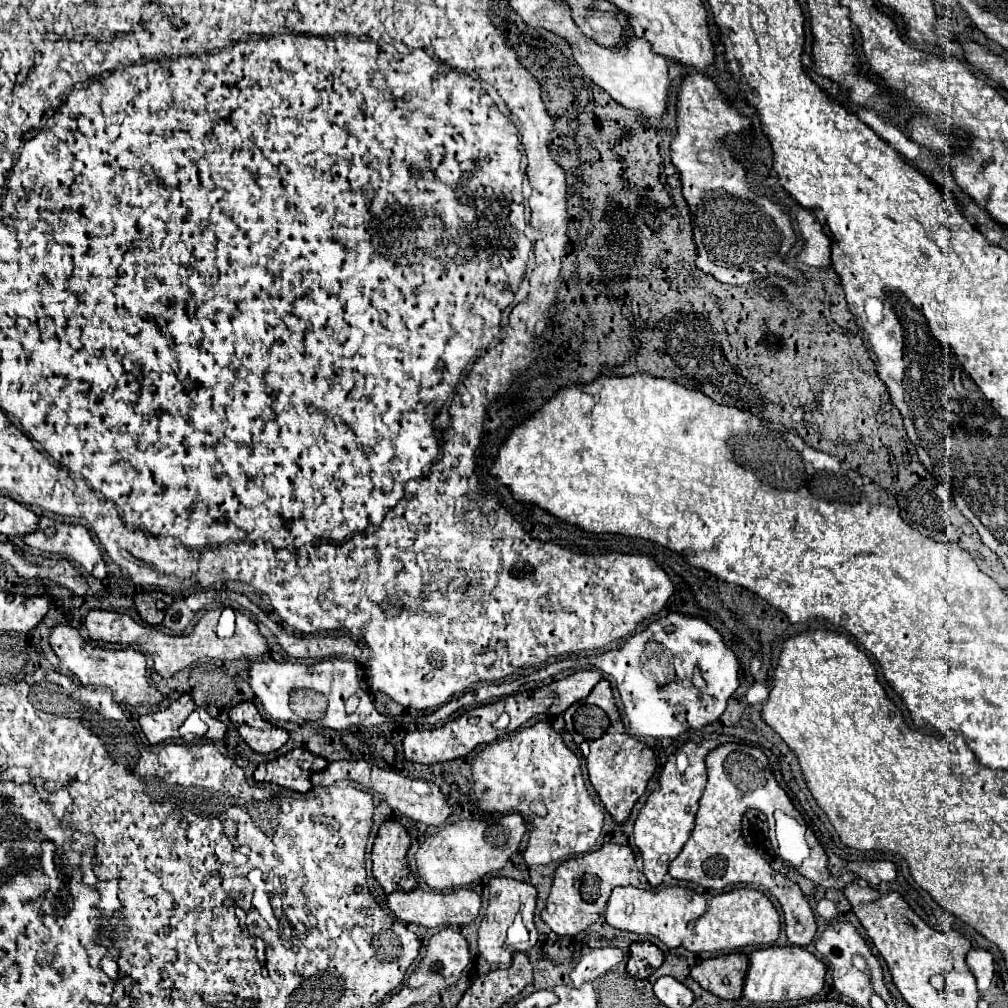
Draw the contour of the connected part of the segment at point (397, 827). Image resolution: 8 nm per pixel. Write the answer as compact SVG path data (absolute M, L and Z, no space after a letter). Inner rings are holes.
M387 820L379 828L371 858L373 858L373 876L383 886L385 894L397 890L409 892L419 886L417 878L411 876L407 864L409 846L411 846L411 836L399 822Z

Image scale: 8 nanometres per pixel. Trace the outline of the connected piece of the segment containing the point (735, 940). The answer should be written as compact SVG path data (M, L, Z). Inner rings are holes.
M737 888L731 892L721 892L711 900L707 912L695 922L697 932L683 940L683 946L691 952L723 952L741 946L769 946L779 938L781 920L771 904L771 900L759 890Z

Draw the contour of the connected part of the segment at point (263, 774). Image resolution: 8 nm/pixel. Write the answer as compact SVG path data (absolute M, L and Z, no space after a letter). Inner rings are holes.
M293 750L285 756L279 756L273 762L259 764L255 770L257 782L271 782L293 792L309 792L311 790L311 774L327 768L327 760L315 756L307 750Z

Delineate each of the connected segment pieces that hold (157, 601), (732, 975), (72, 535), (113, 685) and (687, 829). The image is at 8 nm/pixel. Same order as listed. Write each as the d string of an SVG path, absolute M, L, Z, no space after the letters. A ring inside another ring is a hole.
M143 592L135 596L135 606L139 616L151 626L157 626L163 622L163 616L171 604L173 604L173 596L165 592Z
M737 952L703 960L701 964L693 966L691 976L711 994L723 1000L737 1000L741 998L747 966L749 966L747 956Z
M41 516L39 530L35 534L27 534L23 542L41 552L63 554L69 560L81 564L91 576L103 580L107 576L107 566L103 562L99 546L93 542L87 528L79 524L59 524L53 518ZM45 528L57 528L55 536L45 536Z
M59 624L51 630L51 648L55 650L55 656L61 658L61 662L81 680L83 686L95 686L95 688L109 688L113 696L119 702L127 702L131 706L137 704L159 704L163 700L161 692L155 690L147 680L147 660L137 650L109 650L103 646L97 646L89 640L85 640L79 630L73 626Z
M721 736L719 740L709 740L699 746L693 742L687 742L681 748L681 752L678 750L675 753L676 766L675 756L669 758L669 764L665 764L665 768L659 776L659 788L647 796L643 808L639 810L639 816L635 820L635 844L643 858L643 874L647 876L651 886L659 886L663 882L663 876L667 874L669 864L681 852L681 848L689 840L689 834L693 832L695 812L697 812L697 804L699 804L697 798L703 794L705 780L707 780L705 756L713 748L717 748L721 742L729 742L729 740L725 736Z

